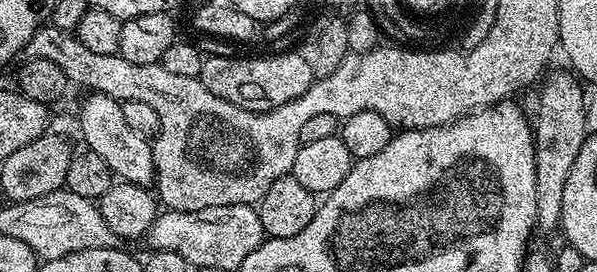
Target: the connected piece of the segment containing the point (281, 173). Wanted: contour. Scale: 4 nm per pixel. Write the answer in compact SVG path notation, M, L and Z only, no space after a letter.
M49 23L35 31L24 53L27 58L48 59L57 63L71 86L83 85L86 91L103 93L121 102L140 99L140 103L148 103L148 107L156 110L156 115L160 115L160 131L152 141L156 196L166 209L176 211L204 211L204 207L229 205L257 206L264 199L264 191L268 191L276 179L287 176L293 170L300 144L298 136L304 128L304 122L332 111L332 83L328 83L327 77L315 79L304 95L280 107L253 113L244 107L236 107L236 103L228 103L228 99L212 95L201 79L183 79L181 75L164 71L160 63L128 63L128 59L119 57L117 53L96 55L96 51L88 51L88 47L84 47L84 43L80 43L74 33L60 31L60 27Z

